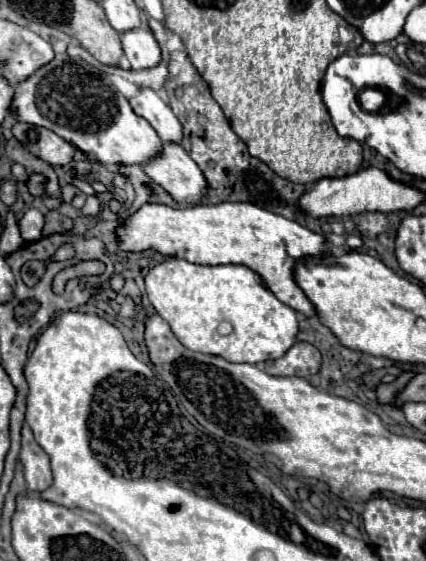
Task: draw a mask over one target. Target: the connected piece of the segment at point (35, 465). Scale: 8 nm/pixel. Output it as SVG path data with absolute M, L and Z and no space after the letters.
M27 425L21 429L21 451L19 461L23 465L23 475L29 491L45 491L51 485L51 465L47 453L37 445L33 433Z

